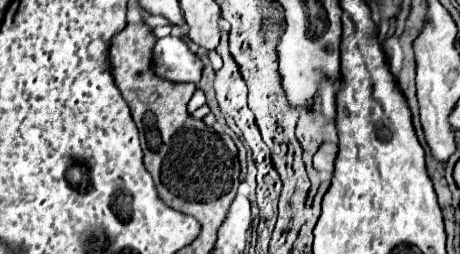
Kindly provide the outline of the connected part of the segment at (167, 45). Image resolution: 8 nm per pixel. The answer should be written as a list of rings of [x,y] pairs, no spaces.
[[[178,36],[160,38],[154,46],[154,70],[172,82],[200,82],[204,64]]]

